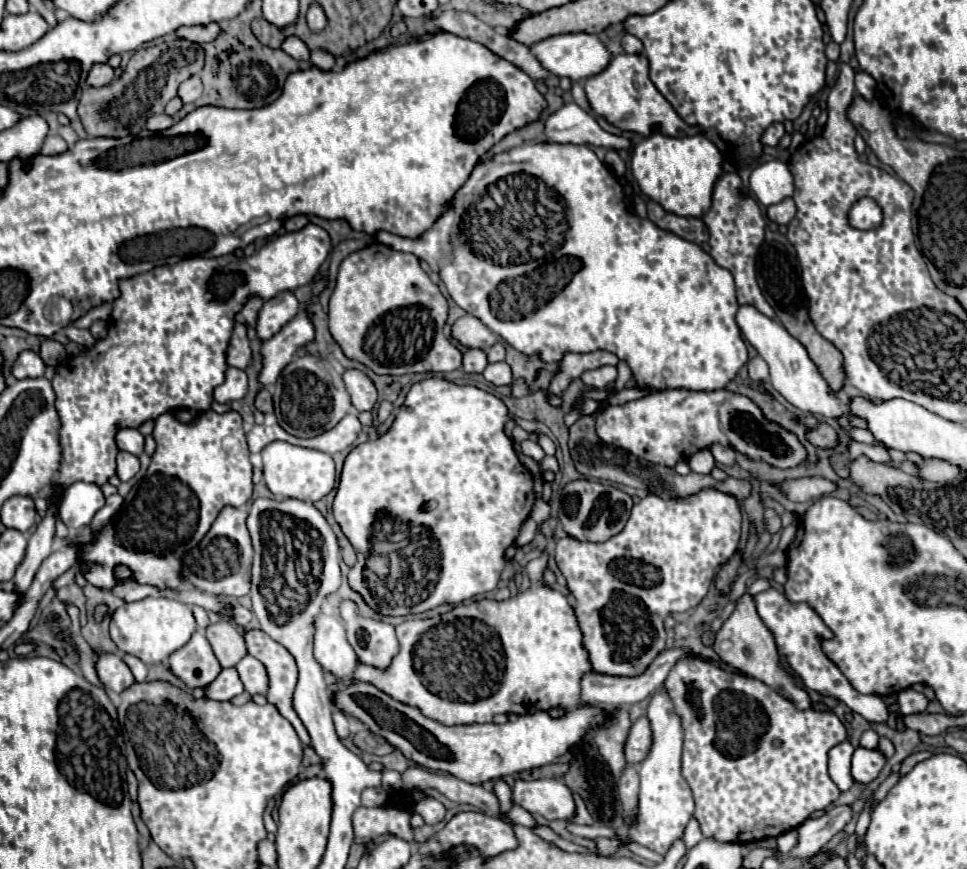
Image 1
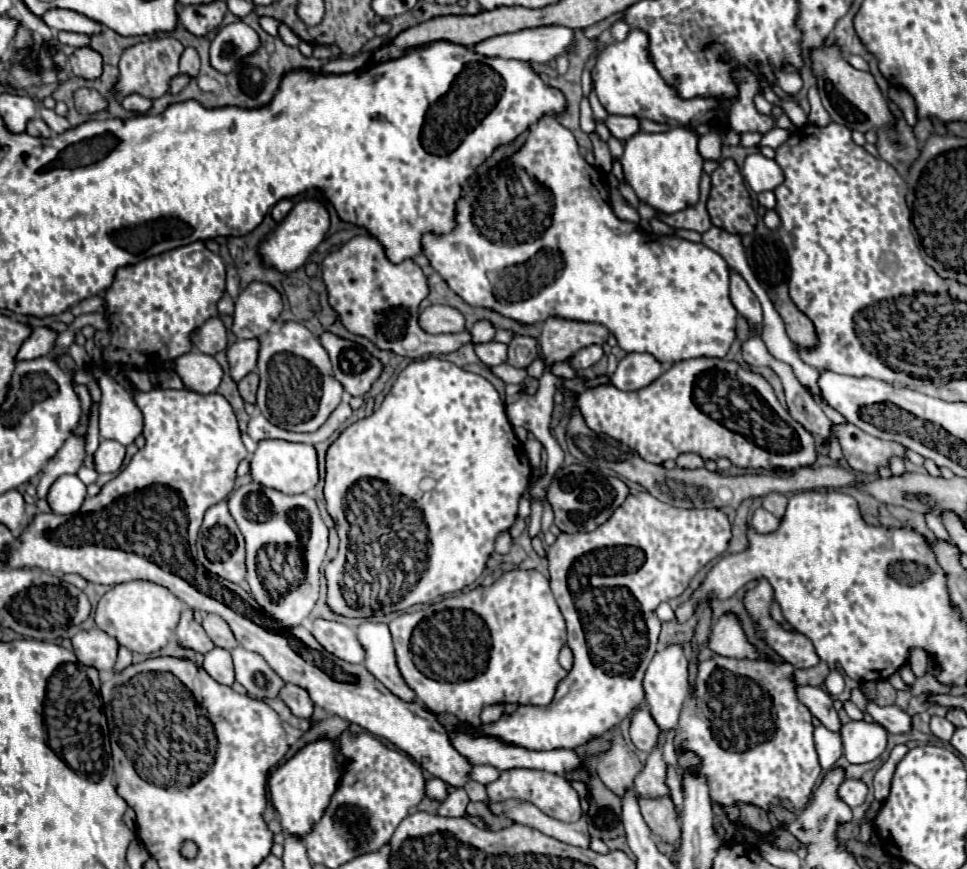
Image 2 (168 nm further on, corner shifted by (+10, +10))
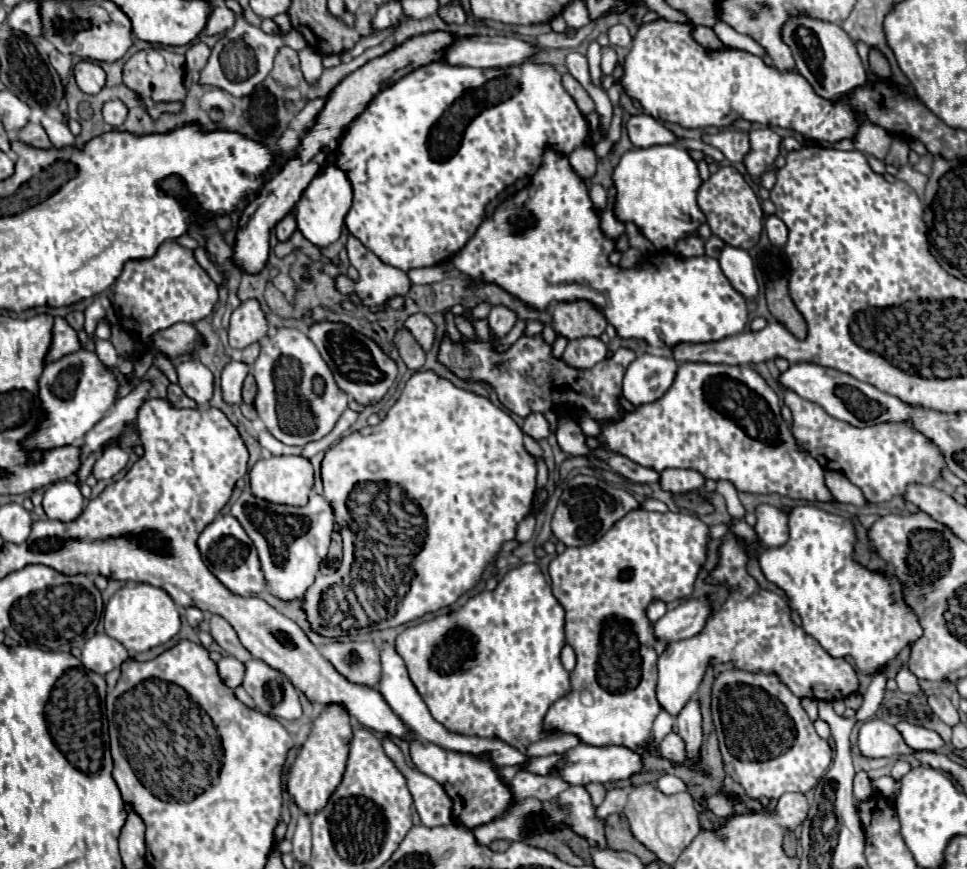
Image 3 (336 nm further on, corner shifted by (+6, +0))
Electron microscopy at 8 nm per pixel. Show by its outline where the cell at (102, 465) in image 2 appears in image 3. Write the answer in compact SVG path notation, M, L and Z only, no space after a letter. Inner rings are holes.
M108 447L94 463L92 473L96 479L112 479L126 467L126 463L128 463L128 451L124 451L122 447Z

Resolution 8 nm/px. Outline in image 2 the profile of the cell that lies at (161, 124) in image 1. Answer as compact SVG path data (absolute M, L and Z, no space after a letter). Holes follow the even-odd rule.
M128 95L124 101L122 101L122 107L126 111L132 111L132 113L148 113L152 109L152 101L142 97L142 95Z

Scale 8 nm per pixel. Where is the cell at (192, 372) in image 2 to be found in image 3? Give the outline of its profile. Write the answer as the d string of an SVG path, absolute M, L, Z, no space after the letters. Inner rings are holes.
M186 361L176 367L182 391L198 405L206 405L212 397L212 373L200 361Z

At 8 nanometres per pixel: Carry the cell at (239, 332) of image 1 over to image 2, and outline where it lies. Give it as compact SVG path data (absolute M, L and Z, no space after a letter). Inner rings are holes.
M220 317L208 319L198 329L198 335L194 335L194 345L196 345L196 351L206 353L206 355L216 355L220 351L226 351L228 335L226 335L226 327L222 319Z

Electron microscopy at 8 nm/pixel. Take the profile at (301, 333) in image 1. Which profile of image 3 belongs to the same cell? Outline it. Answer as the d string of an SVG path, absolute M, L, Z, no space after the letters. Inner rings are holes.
M232 359L222 371L222 399L230 405L242 403L242 381L248 373L248 365Z

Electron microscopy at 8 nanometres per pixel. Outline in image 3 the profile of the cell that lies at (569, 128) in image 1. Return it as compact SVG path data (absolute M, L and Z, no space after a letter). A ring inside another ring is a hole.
M634 115L630 117L626 127L634 147L652 147L652 145L668 145L668 143L674 145L678 139L668 127L664 127L660 121L656 121L650 115Z

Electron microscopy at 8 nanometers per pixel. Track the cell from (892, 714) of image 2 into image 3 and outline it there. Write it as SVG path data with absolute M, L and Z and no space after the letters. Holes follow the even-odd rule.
M898 723L896 729L902 733L904 741L912 747L912 749L920 749L920 751L938 751L944 747L942 737L936 731L930 731L926 727L920 725L912 725L912 723Z

